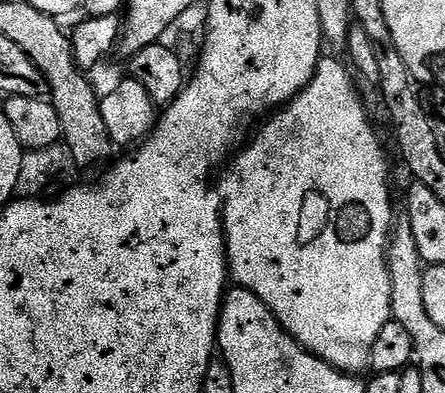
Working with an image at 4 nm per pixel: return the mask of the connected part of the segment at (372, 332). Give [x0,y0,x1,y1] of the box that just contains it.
[217,56,393,375]

